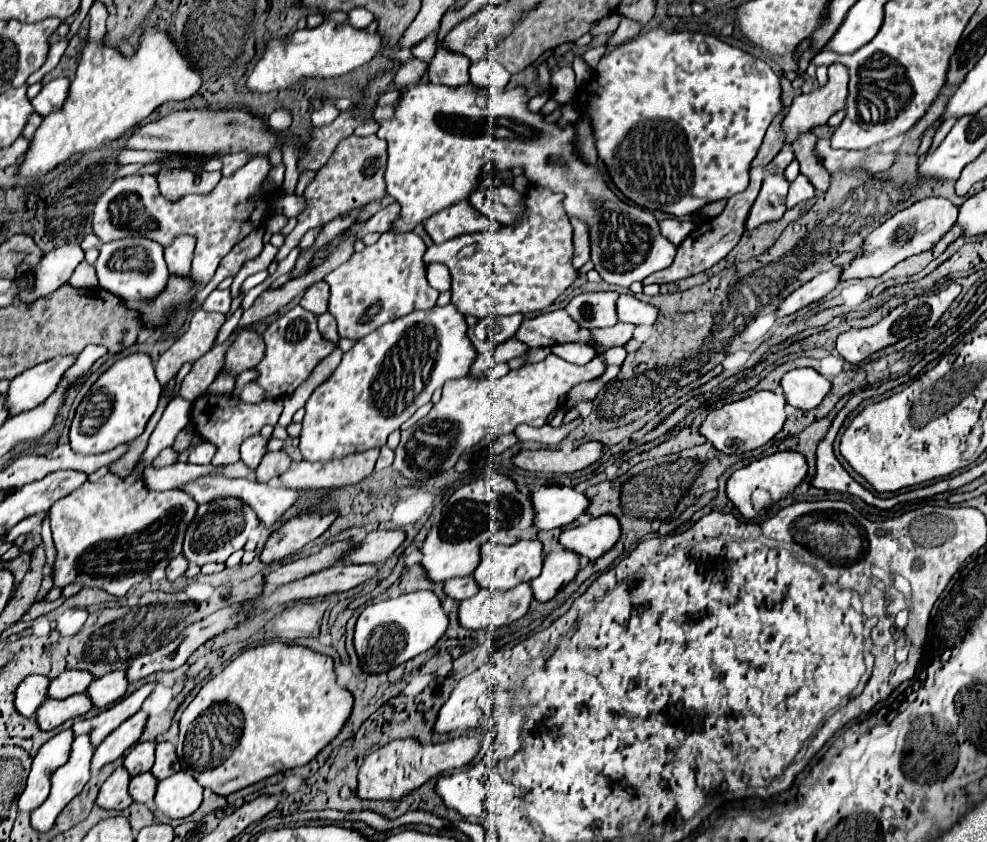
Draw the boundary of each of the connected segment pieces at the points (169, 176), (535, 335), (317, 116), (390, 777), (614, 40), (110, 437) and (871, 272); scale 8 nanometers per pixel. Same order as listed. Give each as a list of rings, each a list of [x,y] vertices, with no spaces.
[[[184,169],[184,171],[160,171],[158,183],[160,183],[160,193],[166,201],[174,203],[186,195],[208,195],[212,189],[218,185],[222,179],[220,173],[210,173],[202,169]]]
[[[552,311],[524,319],[516,339],[528,347],[552,347],[556,343],[590,343],[590,331],[570,319],[566,311]]]
[[[326,96],[323,99],[323,107],[319,110],[314,110],[311,114],[311,124],[313,127],[321,127],[331,123],[340,113],[340,111],[331,103],[333,98]]]
[[[486,733],[480,735],[472,735],[472,737],[454,737],[448,739],[446,743],[436,743],[436,745],[426,745],[420,743],[418,739],[396,739],[390,741],[388,745],[380,747],[378,751],[370,753],[360,771],[358,771],[358,787],[356,787],[356,795],[360,799],[374,799],[374,801],[398,801],[404,795],[412,793],[414,789],[418,789],[420,785],[424,785],[428,779],[452,771],[456,767],[464,767],[468,765],[476,753],[480,751]]]
[[[622,17],[622,21],[620,21],[618,29],[616,29],[616,31],[610,35],[608,45],[612,45],[612,47],[622,45],[622,43],[626,43],[628,39],[636,37],[636,35],[640,33],[640,29],[642,29],[642,25],[640,25],[640,23],[632,23],[630,19],[624,19],[624,17]]]
[[[132,353],[118,359],[100,379],[90,387],[76,409],[70,425],[70,445],[84,455],[104,453],[122,443],[130,443],[144,433],[144,427],[158,407],[160,383],[154,375],[154,363],[144,353]]]
[[[924,199],[914,203],[912,207],[896,213],[888,221],[884,221],[878,229],[874,229],[870,235],[864,237],[860,251],[852,259],[850,267],[844,267],[840,273],[840,281],[848,279],[864,279],[864,277],[880,277],[888,269],[892,269],[896,263],[930,251],[956,223],[958,209],[948,199]]]

